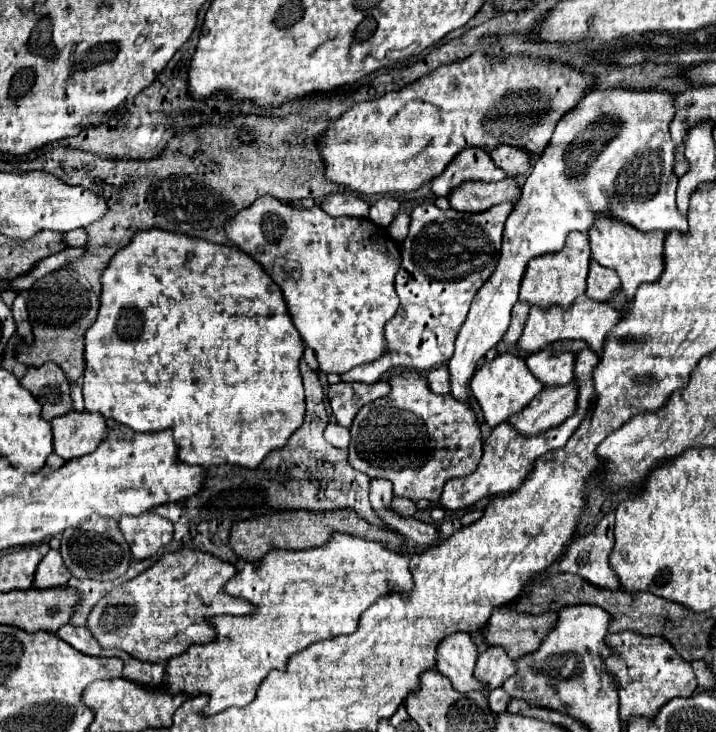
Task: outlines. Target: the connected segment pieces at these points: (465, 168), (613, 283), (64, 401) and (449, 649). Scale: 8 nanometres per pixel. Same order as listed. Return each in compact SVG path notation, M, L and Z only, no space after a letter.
M467 148L451 160L451 164L431 180L431 192L435 196L447 196L449 190L459 186L465 180L503 180L507 178L507 172L501 172L501 168L495 166L491 156L483 148Z
M591 260L589 264L589 276L587 276L587 296L595 298L599 302L609 302L611 294L621 288L619 284L619 276L611 270L605 268L601 264L597 264L595 260Z
M55 362L29 368L21 378L21 384L41 402L45 420L63 416L73 408L71 382Z
M469 634L449 636L447 640L443 640L443 644L439 644L437 670L447 676L453 688L459 692L485 692L487 688L483 688L483 682L479 682L473 674L477 656L477 646L473 644Z

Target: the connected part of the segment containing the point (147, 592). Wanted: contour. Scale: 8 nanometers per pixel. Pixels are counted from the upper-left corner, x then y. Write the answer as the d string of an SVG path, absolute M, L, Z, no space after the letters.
M195 548L165 552L151 568L101 598L89 614L87 628L103 648L121 648L143 662L167 662L191 644L215 640L215 626L211 624L215 616L255 612L247 600L223 592L235 574L237 568L231 562Z

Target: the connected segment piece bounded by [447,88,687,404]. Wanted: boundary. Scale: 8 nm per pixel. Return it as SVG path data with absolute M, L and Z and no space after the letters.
M625 88L595 90L583 96L579 104L559 120L549 146L521 186L519 204L505 222L499 264L477 292L467 320L457 334L455 354L447 364L451 396L455 396L455 400L463 404L469 402L469 382L477 364L507 332L511 310L519 294L519 282L529 260L559 252L567 234L573 230L587 232L599 212L611 214L641 232L687 232L687 218L683 218L675 206L675 144L669 136L669 122L675 110L671 96L673 94Z

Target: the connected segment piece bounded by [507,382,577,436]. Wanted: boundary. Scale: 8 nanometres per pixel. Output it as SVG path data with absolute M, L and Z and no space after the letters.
M575 382L557 388L543 388L531 404L511 416L507 424L511 424L517 432L523 432L523 436L539 436L539 432L547 432L547 428L555 428L571 416L571 412L575 412L575 400Z

